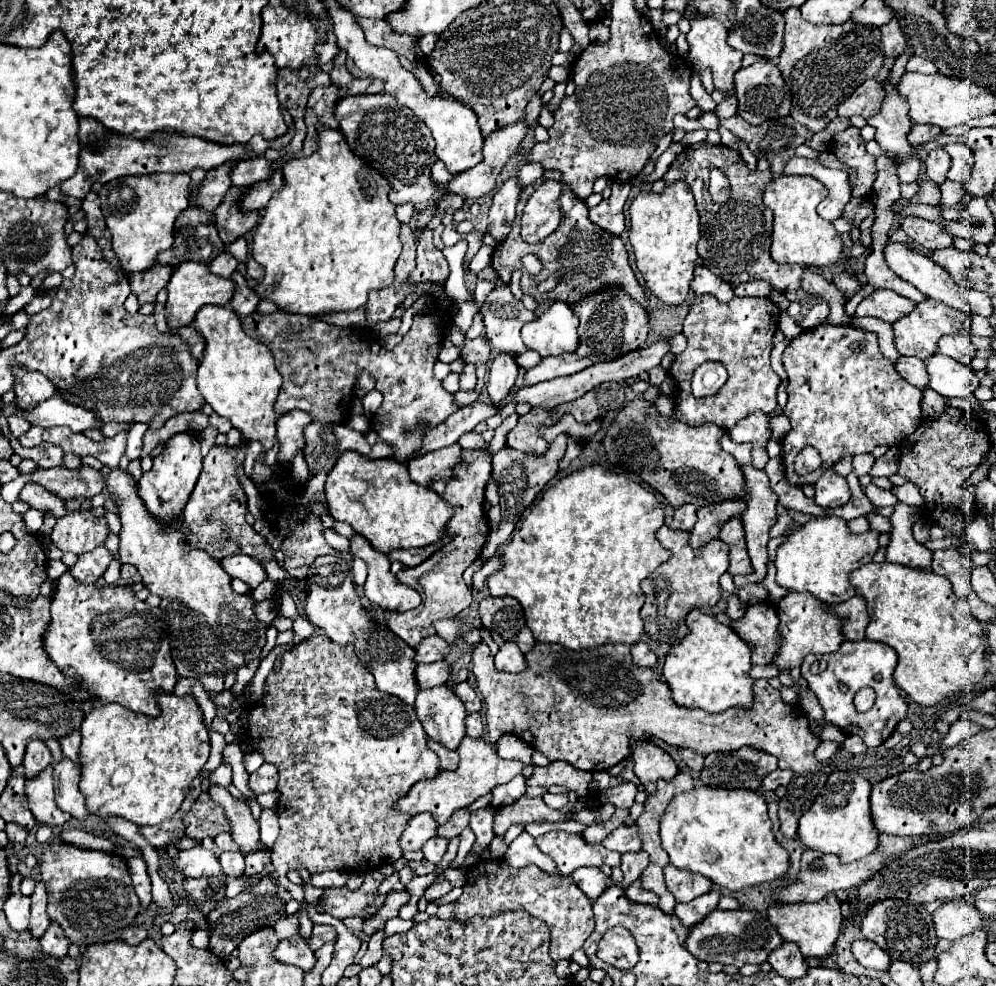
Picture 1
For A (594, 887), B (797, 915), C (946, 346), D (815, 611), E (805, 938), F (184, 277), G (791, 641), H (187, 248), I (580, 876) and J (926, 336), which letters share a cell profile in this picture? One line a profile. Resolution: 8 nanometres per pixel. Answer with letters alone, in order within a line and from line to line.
A I
B E
C
D G
F
H
J

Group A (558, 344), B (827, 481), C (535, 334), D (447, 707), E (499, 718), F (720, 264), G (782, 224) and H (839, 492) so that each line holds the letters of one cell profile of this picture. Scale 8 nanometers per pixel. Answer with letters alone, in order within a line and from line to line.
A C
B H
D
E
F
G

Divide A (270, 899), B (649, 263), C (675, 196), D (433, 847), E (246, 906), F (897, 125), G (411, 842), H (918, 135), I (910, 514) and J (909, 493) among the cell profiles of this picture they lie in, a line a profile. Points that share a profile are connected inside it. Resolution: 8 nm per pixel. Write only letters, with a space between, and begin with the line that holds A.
A E
B C
D
F
G
H
I
J

